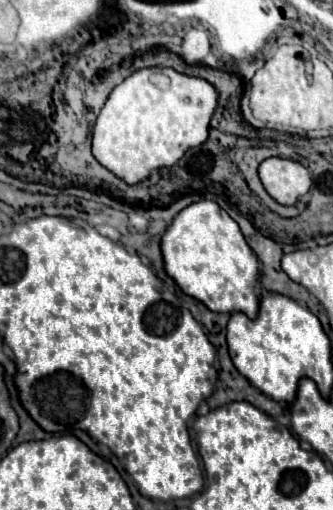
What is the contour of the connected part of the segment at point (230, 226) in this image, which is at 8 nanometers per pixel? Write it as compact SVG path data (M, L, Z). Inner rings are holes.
M200 200L184 208L162 236L162 256L164 256L166 274L174 278L174 282L182 288L184 294L200 300L212 312L244 312L248 318L256 318L258 314L256 288L262 274L258 256L254 254L254 250L250 250L238 224L216 202Z

